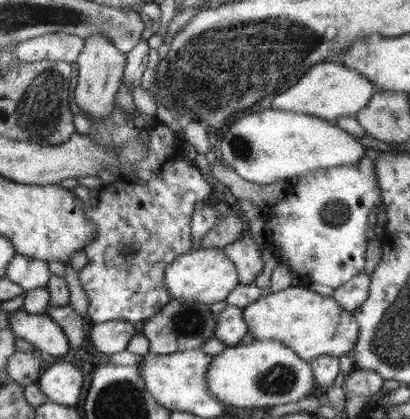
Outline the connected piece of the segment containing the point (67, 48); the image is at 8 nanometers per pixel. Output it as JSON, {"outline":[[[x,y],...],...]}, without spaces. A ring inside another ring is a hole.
{"outline":[[[50,33],[44,36],[24,40],[16,45],[16,58],[24,61],[44,59],[76,62],[84,48],[84,39],[66,33]]]}

